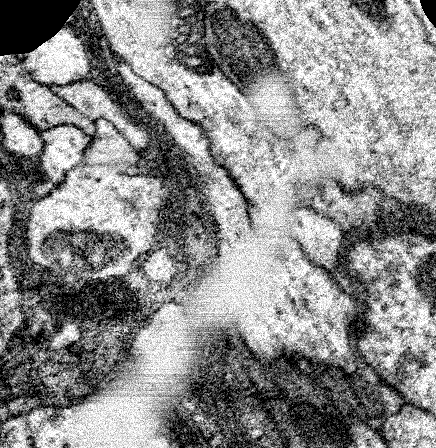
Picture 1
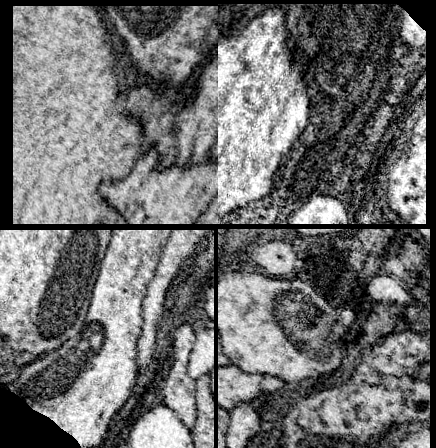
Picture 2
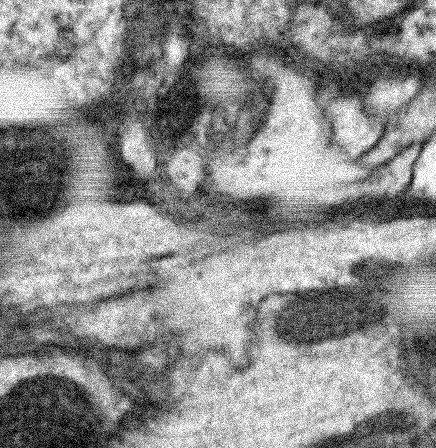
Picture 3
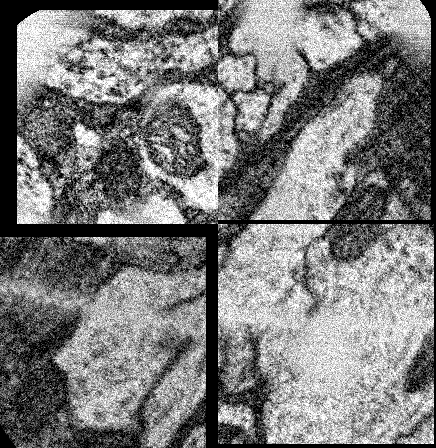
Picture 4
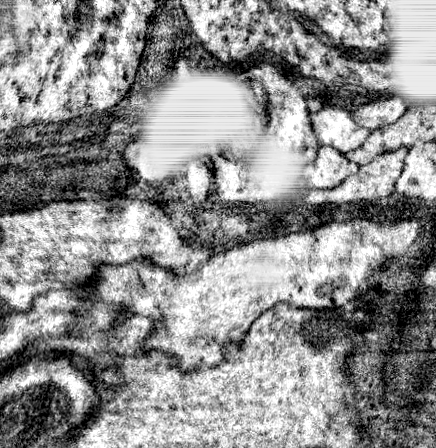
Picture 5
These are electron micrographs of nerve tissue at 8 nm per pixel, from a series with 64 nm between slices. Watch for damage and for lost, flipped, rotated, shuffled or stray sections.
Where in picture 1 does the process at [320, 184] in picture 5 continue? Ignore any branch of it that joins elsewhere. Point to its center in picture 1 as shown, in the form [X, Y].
[108, 145]

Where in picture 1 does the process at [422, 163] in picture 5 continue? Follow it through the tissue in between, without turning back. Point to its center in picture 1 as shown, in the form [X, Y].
[54, 55]

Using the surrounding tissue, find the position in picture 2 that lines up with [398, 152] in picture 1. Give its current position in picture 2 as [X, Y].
[68, 113]

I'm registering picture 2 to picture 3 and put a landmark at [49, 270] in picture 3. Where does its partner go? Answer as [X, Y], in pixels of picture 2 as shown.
[266, 56]

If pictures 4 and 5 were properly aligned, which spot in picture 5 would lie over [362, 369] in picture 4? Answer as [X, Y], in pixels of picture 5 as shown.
[225, 431]

